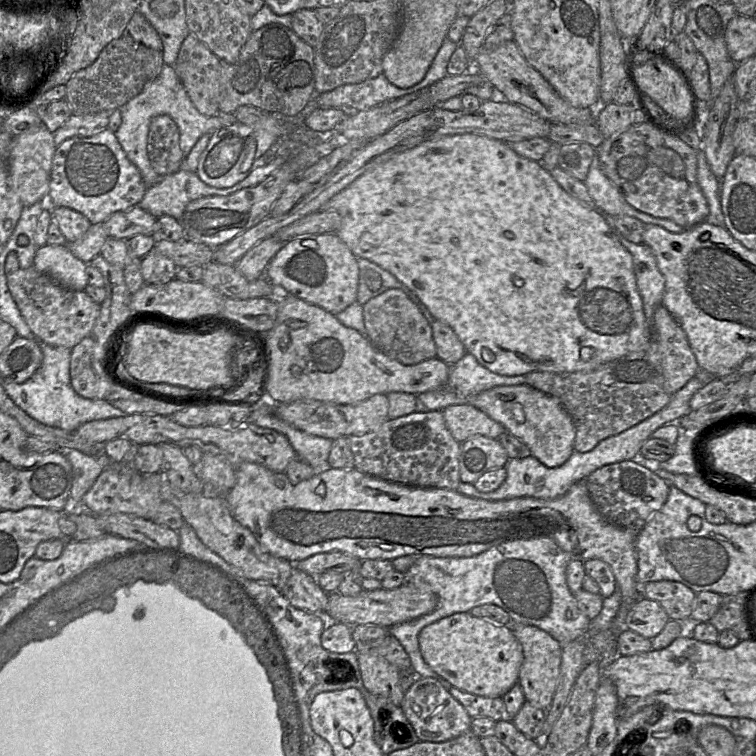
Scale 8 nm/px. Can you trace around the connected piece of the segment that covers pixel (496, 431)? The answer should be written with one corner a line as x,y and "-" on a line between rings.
470,404
449,405
442,413
451,435
460,443
475,435
498,439
506,430
500,423

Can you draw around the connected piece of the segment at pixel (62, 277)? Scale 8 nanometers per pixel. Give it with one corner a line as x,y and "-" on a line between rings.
45,244
39,247
33,266
66,289
83,291
88,285
87,264
75,257
66,245

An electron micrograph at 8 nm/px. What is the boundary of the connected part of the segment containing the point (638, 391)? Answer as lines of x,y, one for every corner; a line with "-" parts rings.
652,332
651,340
643,347
604,363
593,370
571,373
534,371
524,374
524,376
526,384
557,398
571,416
576,430
574,450
579,452
590,451
605,438
617,435
649,418
664,408
672,398
672,395
664,389
660,354
653,341

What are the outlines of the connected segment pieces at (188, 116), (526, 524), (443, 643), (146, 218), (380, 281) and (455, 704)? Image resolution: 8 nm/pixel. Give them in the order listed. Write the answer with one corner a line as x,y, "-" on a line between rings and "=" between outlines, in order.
164,63
160,74
151,81
147,81
142,91
119,107
121,112
121,125
114,132
115,136
125,151
128,159
138,168
147,188
163,180
153,169
147,154
147,138
151,119
158,115
168,115
176,123
179,130
179,145
183,153
183,159
189,154
198,139
206,134
213,133
221,127
236,123
234,114
221,114
215,116
205,116
194,106
180,79
178,78
174,66
=
243,462
235,467
236,483
232,489
224,494
224,499
229,507
232,516
244,527
248,528
257,538
260,545
271,553
273,556
287,560
291,563
296,563
301,560
307,559
315,554
323,552
341,551
357,557
361,561
367,559
386,559
393,560
400,556
405,555
429,555
435,557
470,557
478,555
489,548
496,546
500,543
516,540
516,539
530,539
548,537
553,539
557,545
564,551
570,553
573,557
580,558
581,560
587,559
601,559
606,562
614,575
616,581
616,588
621,593
621,604
618,613
615,617
615,627
617,628
617,637
625,629
625,618
633,603
640,596
640,586
637,584
637,551
635,547
635,540
639,531
627,530
622,527
617,527
607,522
596,509
593,504
589,491
587,488
586,480
580,480
573,484
569,490
560,497
554,499
538,499
533,497
517,497
504,500
485,500
480,498
469,497
459,493
457,490
435,488
435,487
418,487
408,486
399,483
386,481
363,473
356,468
352,469
337,469
325,467
317,470
316,474
310,479
301,481
297,484
292,484
283,472
274,472
263,465
251,462
=
459,612
425,626
419,633
419,646
425,662
452,686
478,696
503,697
519,681
523,648
515,637
512,625
498,625
489,620
=
139,206
117,211
102,224
110,238
129,239
137,234
159,236
158,219
=
357,258
357,263
359,269
359,282
356,301
361,306
386,290
400,289
414,304
418,306
427,321
432,325
435,320
434,317
419,297
406,285
401,283
390,272
367,259
=
419,678
404,693
400,705
420,741
445,742
470,731
471,716
442,684
434,678

